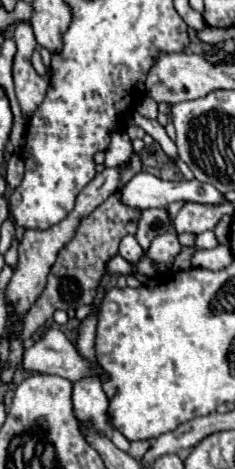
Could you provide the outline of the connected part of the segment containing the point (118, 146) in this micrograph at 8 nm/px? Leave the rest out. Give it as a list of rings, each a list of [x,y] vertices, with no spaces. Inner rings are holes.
[[[120,130],[120,132],[112,132],[112,140],[110,140],[110,146],[106,148],[106,160],[104,164],[108,168],[112,166],[118,166],[122,162],[126,162],[130,156],[132,156],[132,140],[128,136],[126,130]]]

